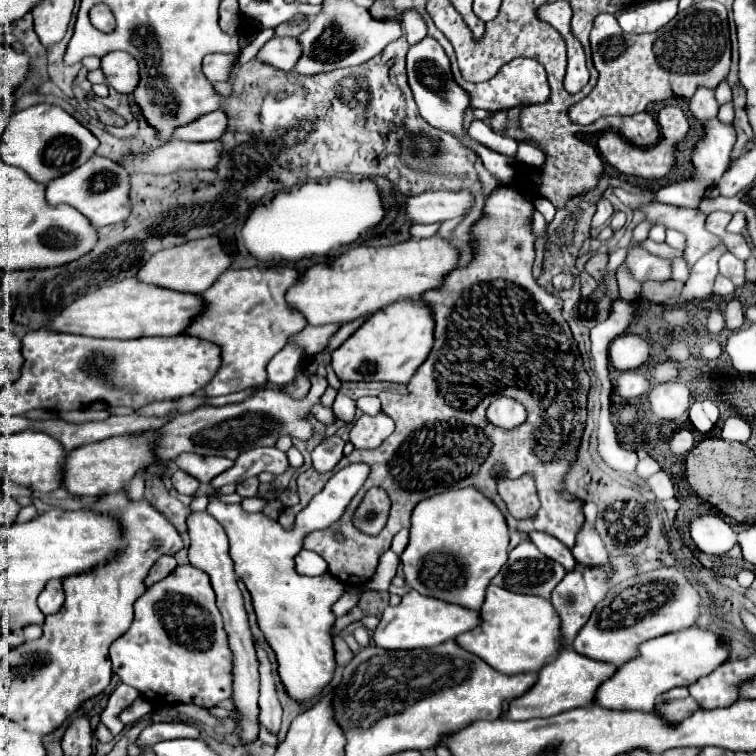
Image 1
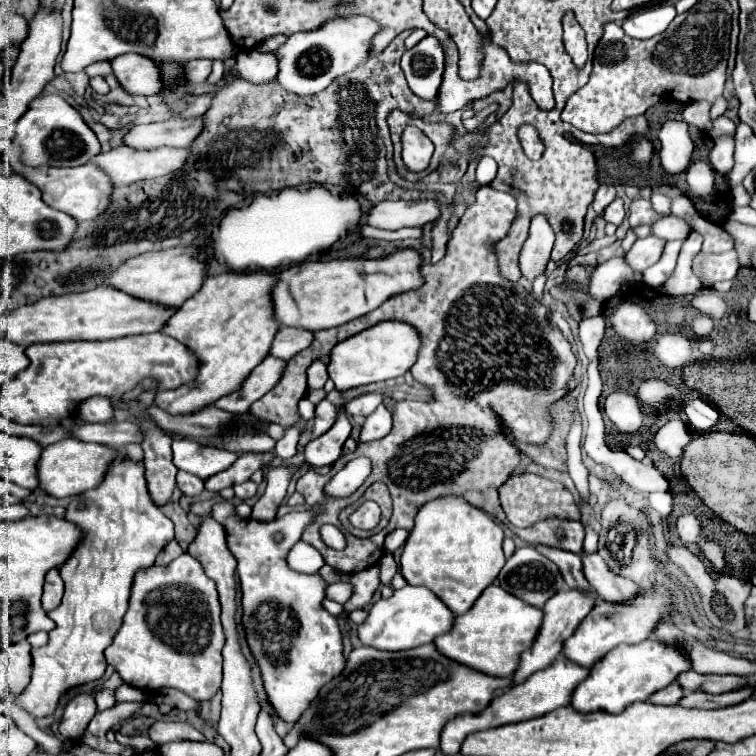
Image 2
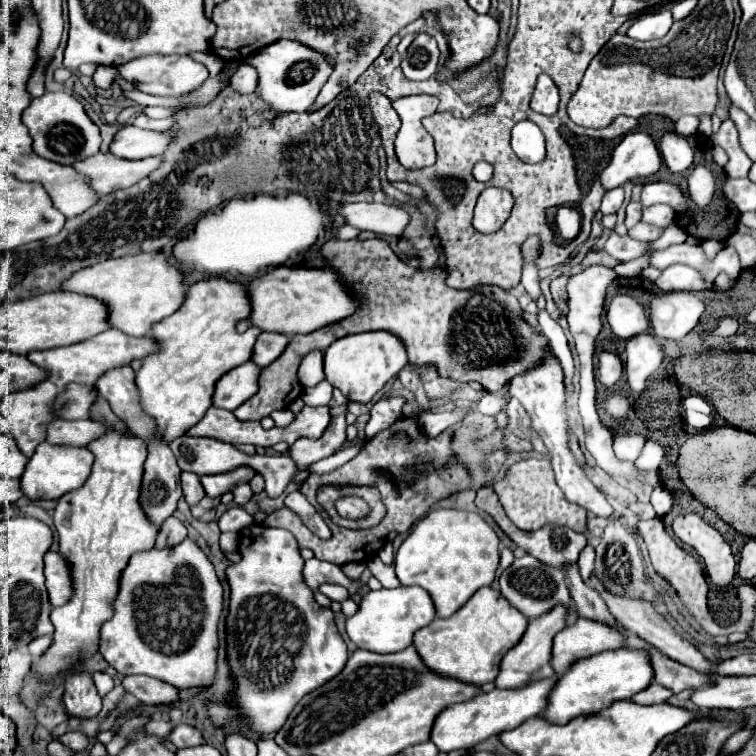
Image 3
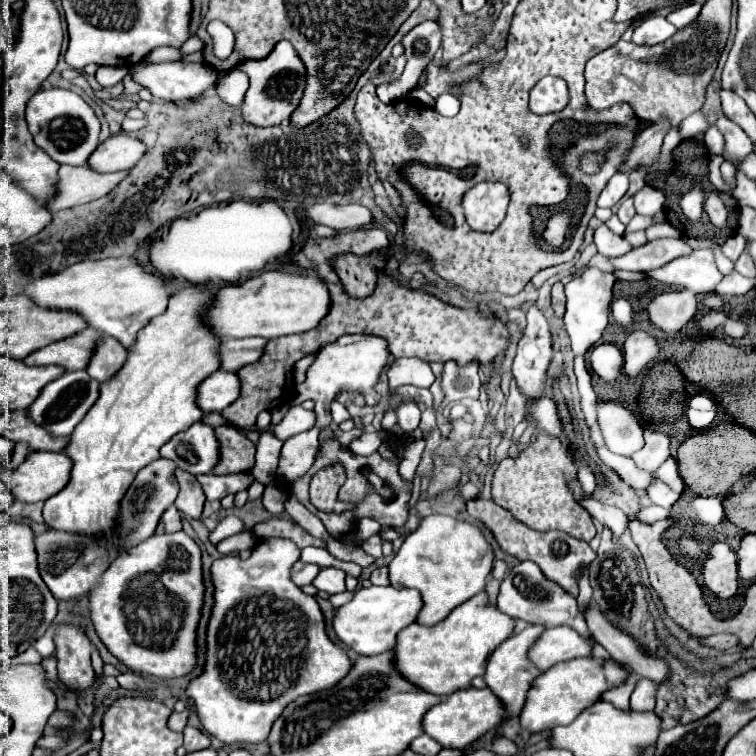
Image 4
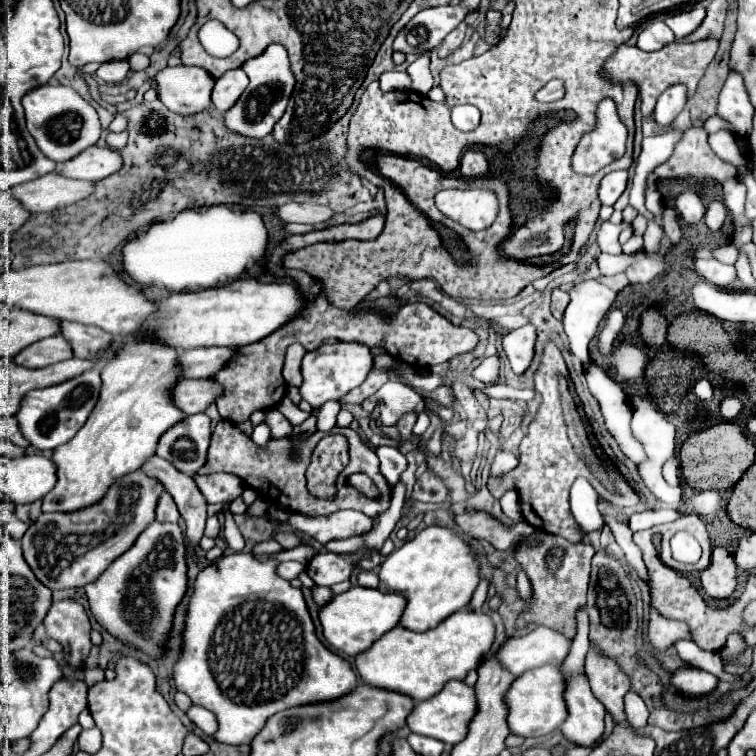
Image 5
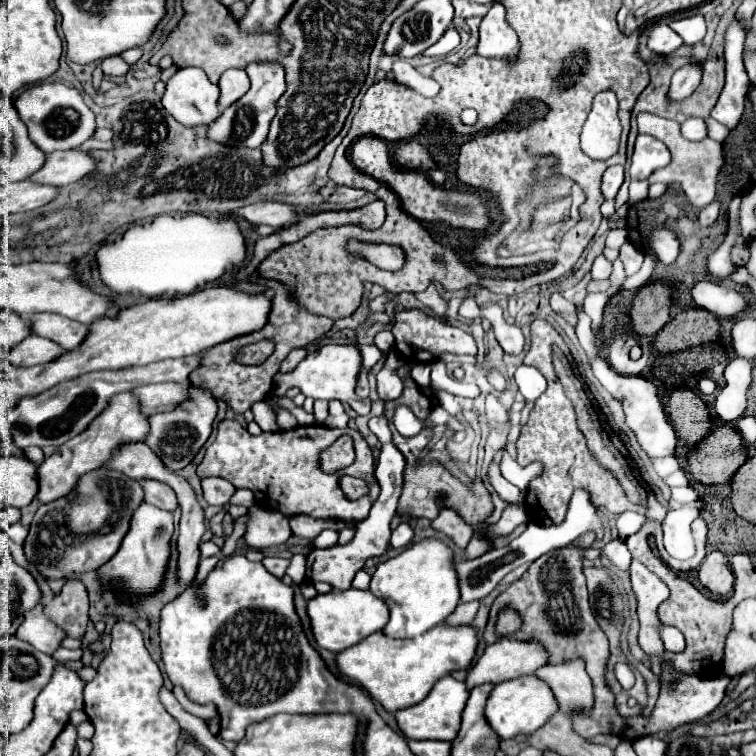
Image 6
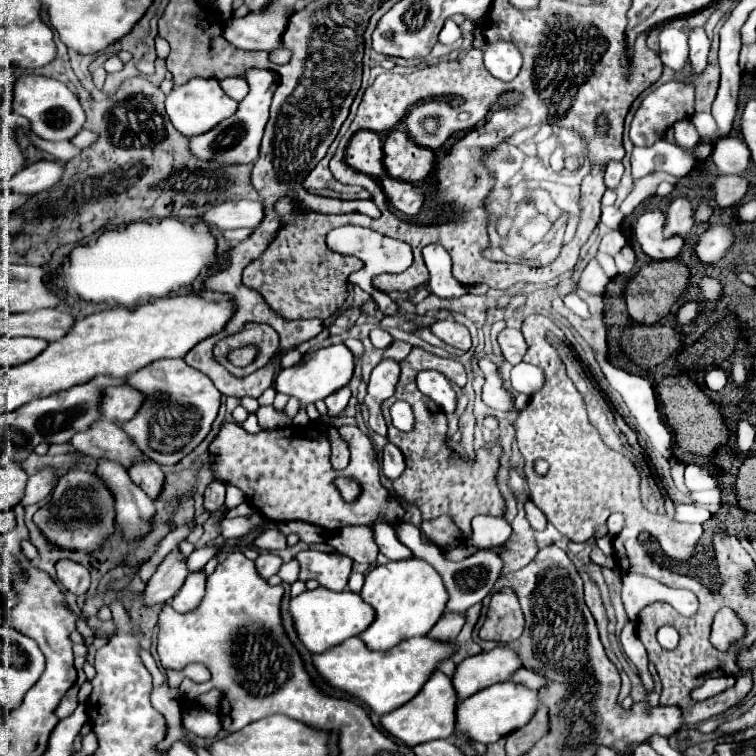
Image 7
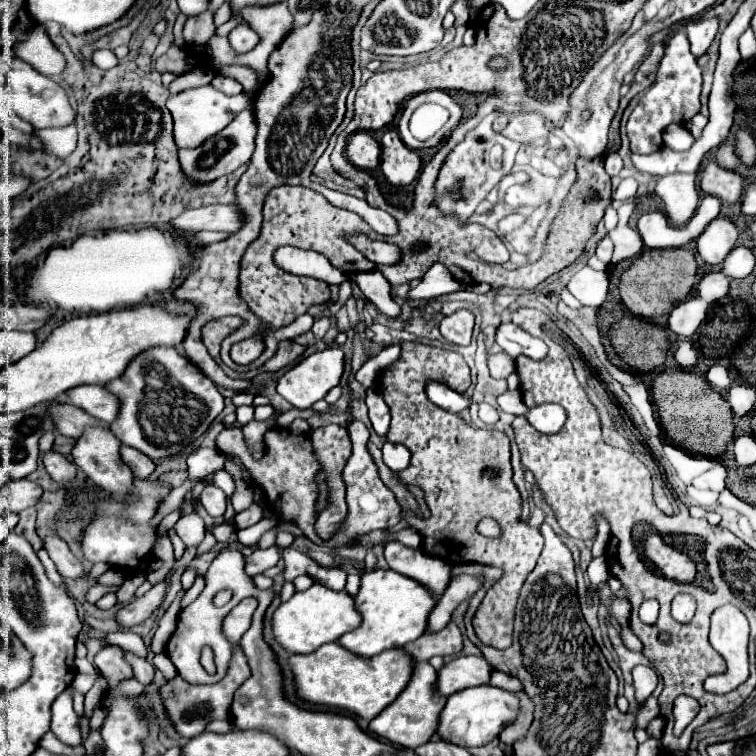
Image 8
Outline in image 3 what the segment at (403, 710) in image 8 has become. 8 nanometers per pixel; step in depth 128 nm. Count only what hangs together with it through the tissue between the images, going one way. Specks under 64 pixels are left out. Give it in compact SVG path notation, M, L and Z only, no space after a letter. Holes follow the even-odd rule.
M548 678L548 680L532 682L520 690L494 688L492 692L478 692L474 700L452 704L436 716L430 740L438 746L440 752L446 752L446 754L452 750L474 748L478 742L486 740L488 736L512 730L512 728L520 726L524 720L538 716L546 706L546 698L548 698L548 692L552 690L554 682L556 682L556 678Z

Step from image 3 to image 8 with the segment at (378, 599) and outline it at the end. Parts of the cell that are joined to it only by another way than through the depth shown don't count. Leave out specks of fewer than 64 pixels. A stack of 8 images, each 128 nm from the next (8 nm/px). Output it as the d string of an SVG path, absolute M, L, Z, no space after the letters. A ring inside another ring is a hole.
M314 582L308 590L296 592L288 602L282 602L272 616L272 632L276 642L290 654L310 654L318 646L338 640L342 634L354 630L360 624L360 614L354 608L350 594L330 590Z

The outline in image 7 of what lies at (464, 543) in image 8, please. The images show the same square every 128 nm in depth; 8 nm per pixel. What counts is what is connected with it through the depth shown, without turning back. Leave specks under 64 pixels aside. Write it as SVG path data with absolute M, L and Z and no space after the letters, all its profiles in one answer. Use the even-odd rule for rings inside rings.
M412 348L410 354L400 362L400 378L396 384L396 392L392 398L384 402L384 418L388 422L388 440L404 452L406 470L410 472L410 492L406 492L406 500L418 504L422 512L422 520L434 520L442 514L448 514L454 524L460 528L462 538L468 540L472 536L470 520L476 514L490 514L504 518L506 502L502 494L498 494L498 442L486 442L478 450L474 450L474 458L462 458L448 446L448 420L446 414L436 408L416 386L416 374L422 370L438 370L446 378L452 376L452 384L466 386L466 370L460 362L452 358L434 356L422 348ZM396 400L404 400L412 406L414 412L414 428L402 432L394 428L390 418L390 406ZM512 588L494 592L486 612L486 622L480 628L480 638L510 644L522 634L522 628L524 616L518 604L518 596L512 592Z

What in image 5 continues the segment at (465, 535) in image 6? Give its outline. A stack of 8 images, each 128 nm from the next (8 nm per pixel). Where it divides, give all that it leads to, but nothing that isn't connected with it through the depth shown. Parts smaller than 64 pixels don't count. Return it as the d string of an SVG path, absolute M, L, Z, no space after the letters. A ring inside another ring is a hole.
M483 510L455 515L454 522L470 538L484 538L500 550L512 550L522 538L534 532L528 522L518 522L512 528L506 528Z

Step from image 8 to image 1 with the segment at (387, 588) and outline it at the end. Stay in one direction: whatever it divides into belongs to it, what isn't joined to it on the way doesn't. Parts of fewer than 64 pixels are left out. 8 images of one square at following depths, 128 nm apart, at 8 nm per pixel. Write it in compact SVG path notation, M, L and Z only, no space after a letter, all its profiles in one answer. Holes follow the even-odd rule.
M476 488L448 490L422 500L412 512L410 542L400 556L404 566L406 584L426 596L460 604L464 608L480 610L490 580L500 572L508 558L508 526L498 508L484 498Z

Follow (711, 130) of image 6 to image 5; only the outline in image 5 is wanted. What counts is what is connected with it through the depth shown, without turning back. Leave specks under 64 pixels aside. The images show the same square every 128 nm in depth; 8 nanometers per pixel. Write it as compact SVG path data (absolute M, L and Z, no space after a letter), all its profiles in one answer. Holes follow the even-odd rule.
M718 130L716 134L710 134L708 140L710 140L712 150L714 150L722 160L734 164L740 174L748 174L748 172L750 172L752 164L748 164L748 162L742 158L740 148L736 146L736 140L734 140L732 132L728 132L728 130Z

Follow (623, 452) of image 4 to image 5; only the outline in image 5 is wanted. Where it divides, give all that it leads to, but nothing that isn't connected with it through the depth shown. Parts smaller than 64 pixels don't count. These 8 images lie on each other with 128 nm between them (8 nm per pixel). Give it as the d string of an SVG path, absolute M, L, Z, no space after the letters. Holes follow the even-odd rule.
M588 360L584 364L584 376L588 380L588 390L598 400L600 410L606 418L608 432L616 438L620 450L636 464L646 460L646 454L640 446L640 442L630 432L630 416L632 406L626 396L626 392L620 388L618 382L614 382L604 368Z

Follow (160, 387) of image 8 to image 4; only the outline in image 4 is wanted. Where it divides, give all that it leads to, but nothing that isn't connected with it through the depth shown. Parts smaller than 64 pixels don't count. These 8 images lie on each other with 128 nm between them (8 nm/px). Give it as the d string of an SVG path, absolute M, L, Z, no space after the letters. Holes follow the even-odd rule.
M196 422L188 430L178 432L160 448L162 458L170 458L178 468L190 474L208 474L218 462L218 440L214 428Z

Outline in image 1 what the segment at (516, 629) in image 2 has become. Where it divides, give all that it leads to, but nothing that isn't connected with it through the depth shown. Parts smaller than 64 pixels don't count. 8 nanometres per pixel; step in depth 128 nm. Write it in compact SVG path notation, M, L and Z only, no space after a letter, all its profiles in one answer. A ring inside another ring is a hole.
M494 584L486 590L486 600L480 608L480 624L472 632L464 632L456 638L456 644L474 656L480 656L488 666L502 674L538 672L550 658L560 652L560 618L550 600L540 596L514 594Z

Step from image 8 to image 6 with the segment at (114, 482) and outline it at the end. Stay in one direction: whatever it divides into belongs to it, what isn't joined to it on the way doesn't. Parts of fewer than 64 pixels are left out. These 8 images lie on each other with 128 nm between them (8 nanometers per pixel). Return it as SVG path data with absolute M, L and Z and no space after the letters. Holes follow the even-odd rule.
M142 500L136 506L136 512L132 512L132 524L128 528L128 534L124 536L120 550L100 568L100 580L110 580L116 584L122 584L122 592L130 594L150 594L158 588L162 582L162 574L166 570L166 562L170 556L170 536L172 536L172 514L166 510L160 510L146 500Z

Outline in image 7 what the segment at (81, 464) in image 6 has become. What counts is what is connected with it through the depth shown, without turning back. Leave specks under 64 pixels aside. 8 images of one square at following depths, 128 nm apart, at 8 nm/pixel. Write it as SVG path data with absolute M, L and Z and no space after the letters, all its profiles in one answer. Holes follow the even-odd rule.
M42 470L34 476L28 478L26 482L26 488L24 488L24 496L22 496L22 506L30 506L30 504L36 504L36 502L42 502L54 488L54 476L50 470Z

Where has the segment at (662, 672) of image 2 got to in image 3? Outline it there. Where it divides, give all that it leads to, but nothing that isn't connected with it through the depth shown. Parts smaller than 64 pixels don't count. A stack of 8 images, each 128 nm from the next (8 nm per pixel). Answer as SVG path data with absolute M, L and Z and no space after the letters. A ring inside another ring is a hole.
M618 648L618 650L606 650L596 656L576 660L568 666L566 672L556 676L556 684L548 696L546 712L544 716L552 724L568 724L568 720L582 716L582 714L594 714L604 708L608 708L614 700L628 700L632 694L644 690L654 678L650 660L644 652L630 650L630 648Z

